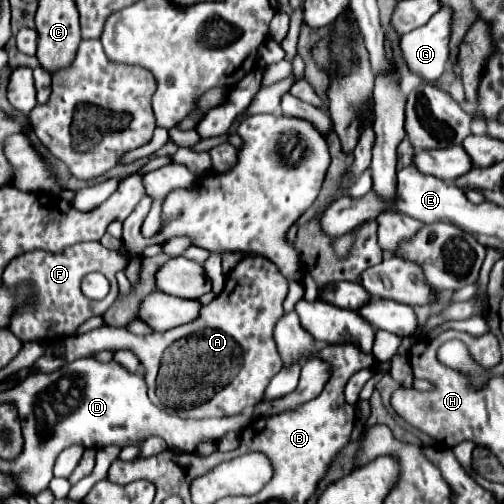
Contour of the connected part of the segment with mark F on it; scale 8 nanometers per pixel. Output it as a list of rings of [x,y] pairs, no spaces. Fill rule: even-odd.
[[[80,242],[76,246],[68,246],[64,248],[64,252],[60,254],[46,254],[44,250],[32,250],[26,252],[24,256],[16,256],[4,270],[2,280],[12,286],[16,282],[24,280],[34,280],[38,290],[38,304],[36,308],[32,308],[32,312],[22,310],[10,324],[10,330],[20,336],[20,340],[24,342],[44,342],[44,340],[56,340],[56,338],[68,338],[72,336],[72,332],[76,332],[76,328],[86,322],[92,316],[100,316],[104,314],[110,304],[116,300],[116,278],[114,274],[118,270],[124,270],[120,266],[122,262],[108,262],[108,250],[102,248],[100,242]],[[102,264],[104,276],[110,282],[110,292],[106,298],[102,300],[88,300],[82,290],[76,290],[82,282],[82,278],[90,272],[96,272],[96,266]]]

